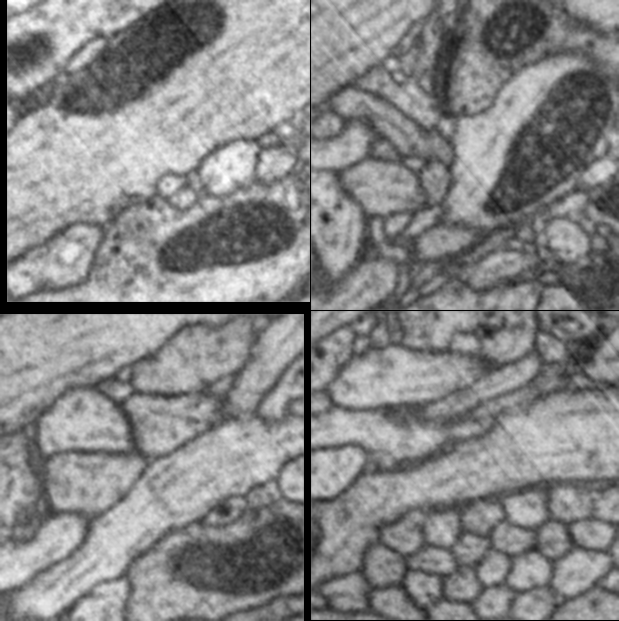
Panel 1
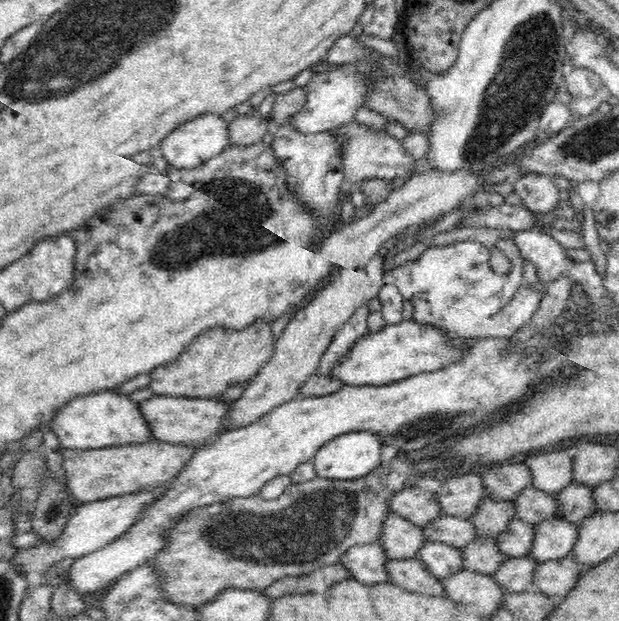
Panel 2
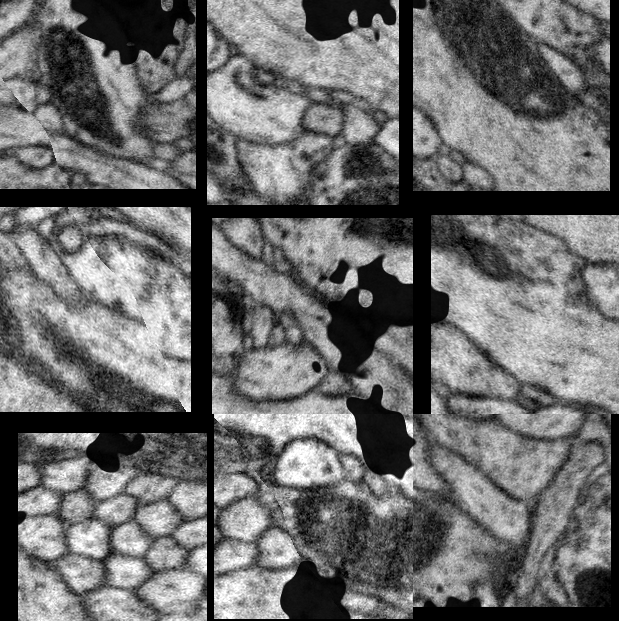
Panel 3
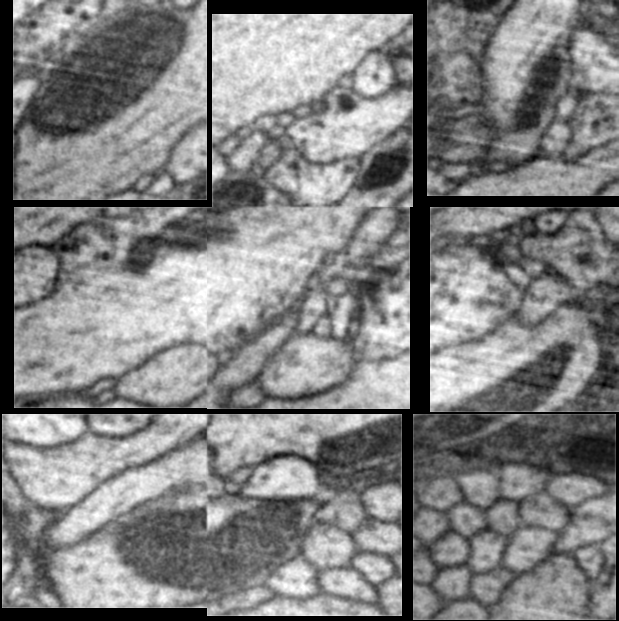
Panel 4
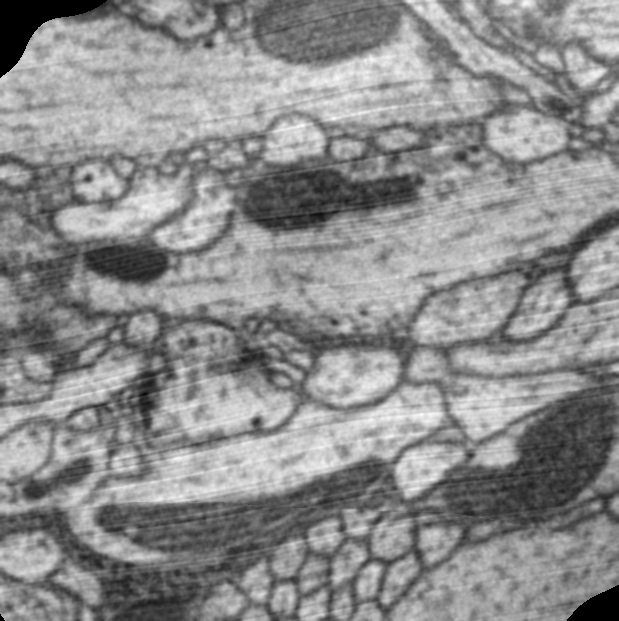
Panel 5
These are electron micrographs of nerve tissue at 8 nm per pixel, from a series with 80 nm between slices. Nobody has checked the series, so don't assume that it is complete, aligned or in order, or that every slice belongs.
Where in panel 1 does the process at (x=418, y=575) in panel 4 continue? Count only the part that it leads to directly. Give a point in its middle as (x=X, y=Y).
(x=463, y=586)

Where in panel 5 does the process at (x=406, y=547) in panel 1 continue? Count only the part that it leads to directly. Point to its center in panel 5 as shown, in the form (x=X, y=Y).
(x=357, y=518)

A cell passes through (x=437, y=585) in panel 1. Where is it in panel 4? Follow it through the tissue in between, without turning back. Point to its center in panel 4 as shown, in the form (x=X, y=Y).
(x=376, y=568)

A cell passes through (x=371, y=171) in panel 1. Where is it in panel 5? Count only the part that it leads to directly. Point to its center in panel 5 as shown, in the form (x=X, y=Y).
(x=142, y=331)

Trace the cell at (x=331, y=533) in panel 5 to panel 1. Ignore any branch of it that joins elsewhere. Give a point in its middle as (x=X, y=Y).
(x=443, y=526)

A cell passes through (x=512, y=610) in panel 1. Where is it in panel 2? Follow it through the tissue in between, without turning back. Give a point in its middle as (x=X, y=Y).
(x=556, y=578)

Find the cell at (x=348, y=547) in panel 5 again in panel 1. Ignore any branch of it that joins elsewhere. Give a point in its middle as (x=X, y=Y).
(x=439, y=561)

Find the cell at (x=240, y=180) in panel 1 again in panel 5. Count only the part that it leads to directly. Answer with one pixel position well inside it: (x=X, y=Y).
(x=289, y=140)

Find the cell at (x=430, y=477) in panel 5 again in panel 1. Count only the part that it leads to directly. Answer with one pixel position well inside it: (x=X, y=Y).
(x=320, y=475)

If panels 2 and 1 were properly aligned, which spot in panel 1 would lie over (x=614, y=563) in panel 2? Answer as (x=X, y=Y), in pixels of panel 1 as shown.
(x=582, y=598)

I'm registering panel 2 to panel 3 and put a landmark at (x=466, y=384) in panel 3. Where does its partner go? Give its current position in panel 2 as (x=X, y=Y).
(x=198, y=392)

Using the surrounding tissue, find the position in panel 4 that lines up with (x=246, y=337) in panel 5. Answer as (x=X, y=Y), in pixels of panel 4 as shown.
(x=348, y=275)

